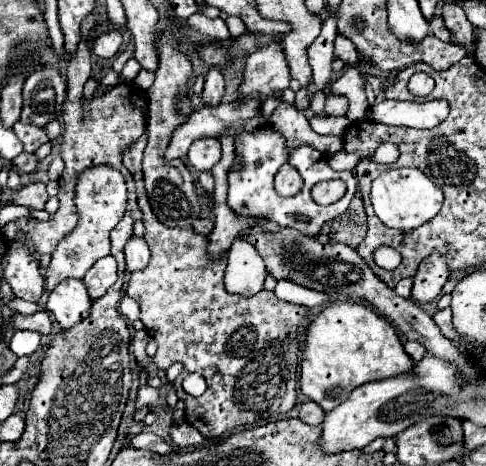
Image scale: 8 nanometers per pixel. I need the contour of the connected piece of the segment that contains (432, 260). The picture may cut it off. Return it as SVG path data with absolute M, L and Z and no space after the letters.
M435 252L435 254L427 256L421 262L419 272L413 278L413 288L411 288L411 296L409 298L413 302L417 302L417 304L435 300L441 294L441 288L447 282L449 274L451 272L449 272L449 268L445 264L445 258L441 254Z

